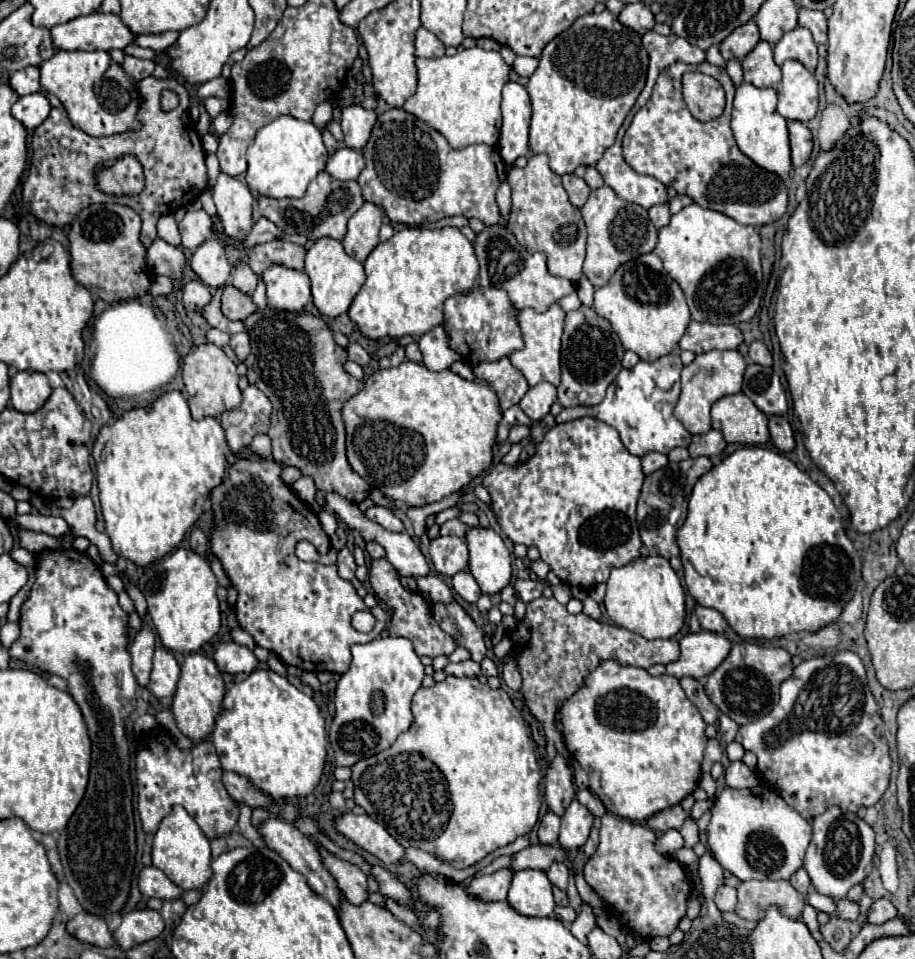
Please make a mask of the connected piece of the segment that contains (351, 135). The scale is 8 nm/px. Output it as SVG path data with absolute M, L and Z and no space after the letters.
M351 105L341 113L341 127L345 135L345 145L361 151L367 145L371 129L377 121L375 111L367 111L361 105Z

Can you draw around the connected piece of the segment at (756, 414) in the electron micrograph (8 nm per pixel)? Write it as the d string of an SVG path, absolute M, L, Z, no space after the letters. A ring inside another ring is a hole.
M743 393L725 395L711 407L711 425L721 431L727 443L763 445L769 441L767 415Z

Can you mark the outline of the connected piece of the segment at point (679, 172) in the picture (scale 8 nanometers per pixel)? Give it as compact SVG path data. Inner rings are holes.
M707 61L699 65L673 63L665 67L653 87L651 99L637 111L623 137L623 157L633 171L651 175L665 187L673 187L677 193L689 195L703 209L719 211L743 225L761 227L783 217L787 211L789 189L779 175L761 169L739 151L730 127L733 95L735 85L723 67ZM685 71L701 71L723 85L727 95L723 115L703 123L689 113L681 93L681 75Z

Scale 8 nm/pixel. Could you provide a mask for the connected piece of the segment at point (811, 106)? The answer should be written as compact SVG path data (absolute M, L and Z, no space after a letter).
M795 59L783 63L781 69L783 69L783 79L775 87L779 95L777 111L787 121L795 119L807 123L811 117L815 117L819 107L815 75Z

